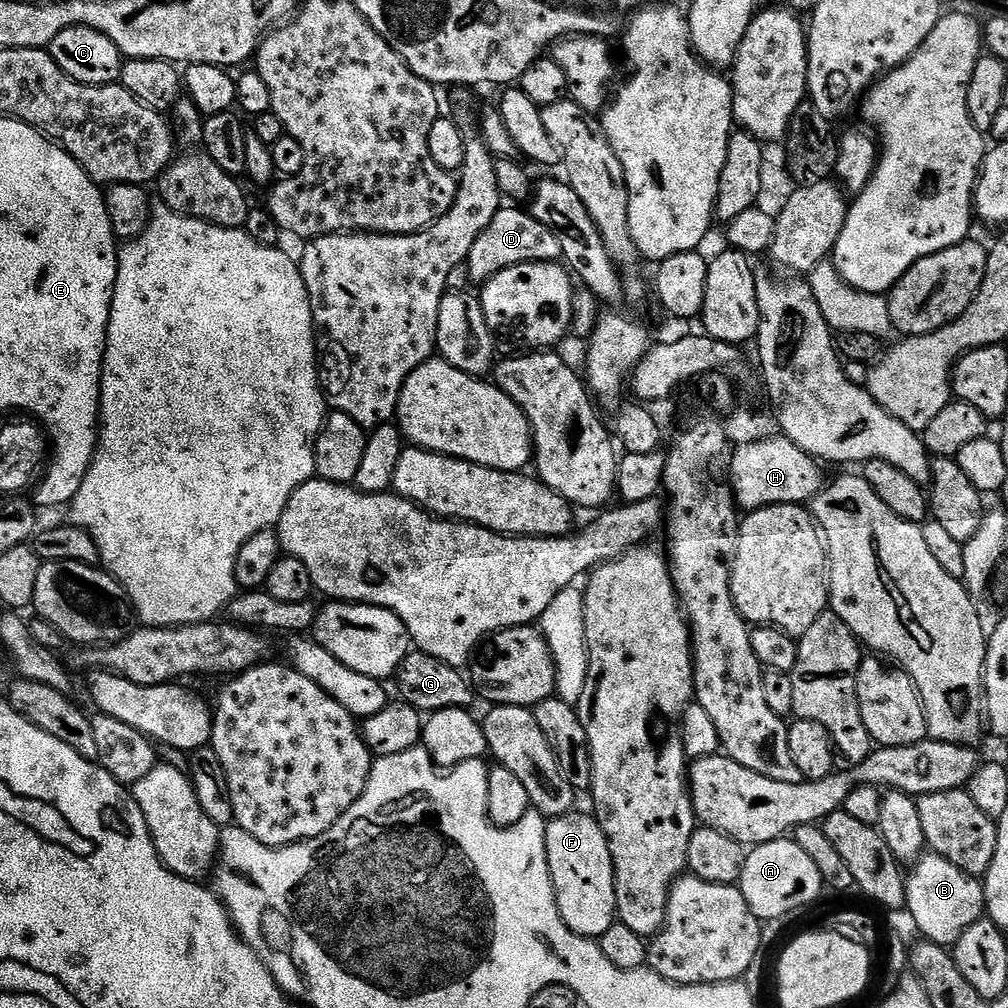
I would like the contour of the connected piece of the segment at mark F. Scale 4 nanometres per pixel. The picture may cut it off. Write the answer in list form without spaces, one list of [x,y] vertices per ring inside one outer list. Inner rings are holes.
[[[573,810],[565,816],[554,816],[548,820],[546,858],[562,922],[566,922],[574,934],[598,938],[618,923],[614,866],[602,826],[595,815],[588,813],[587,816],[580,811]]]

